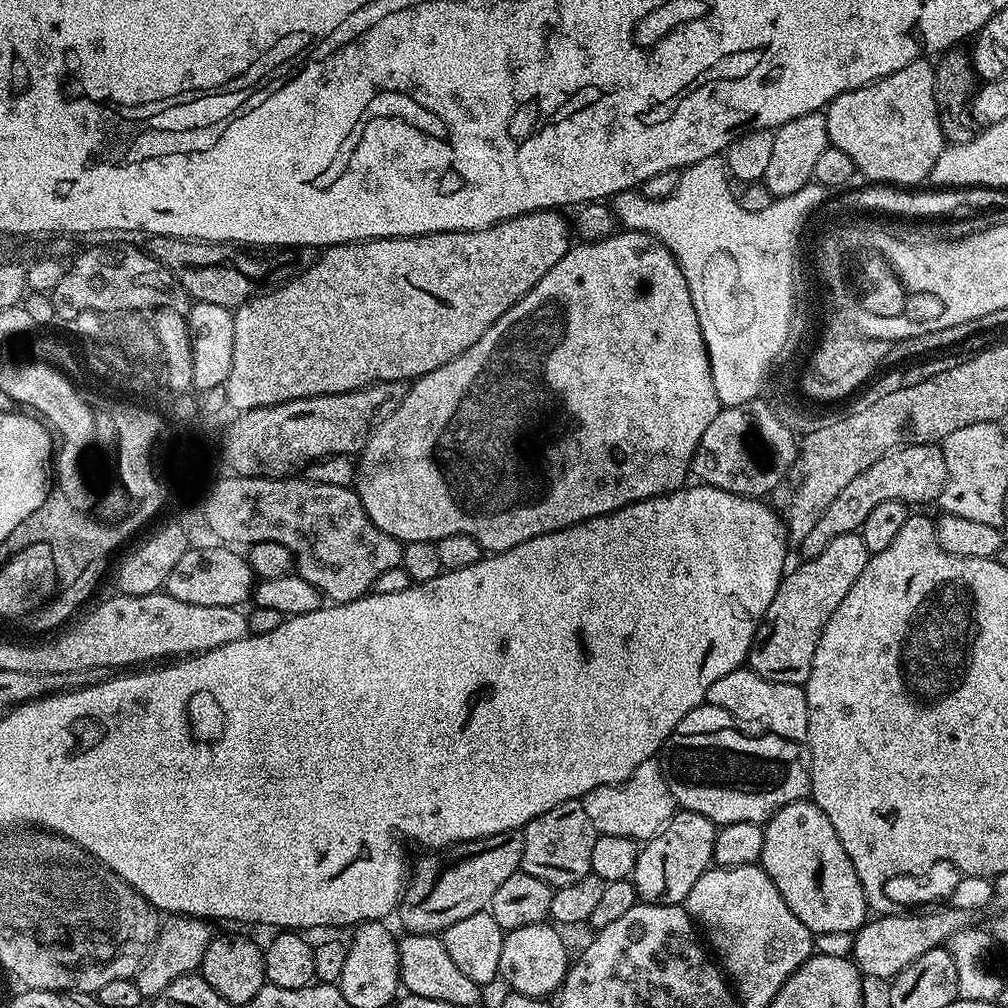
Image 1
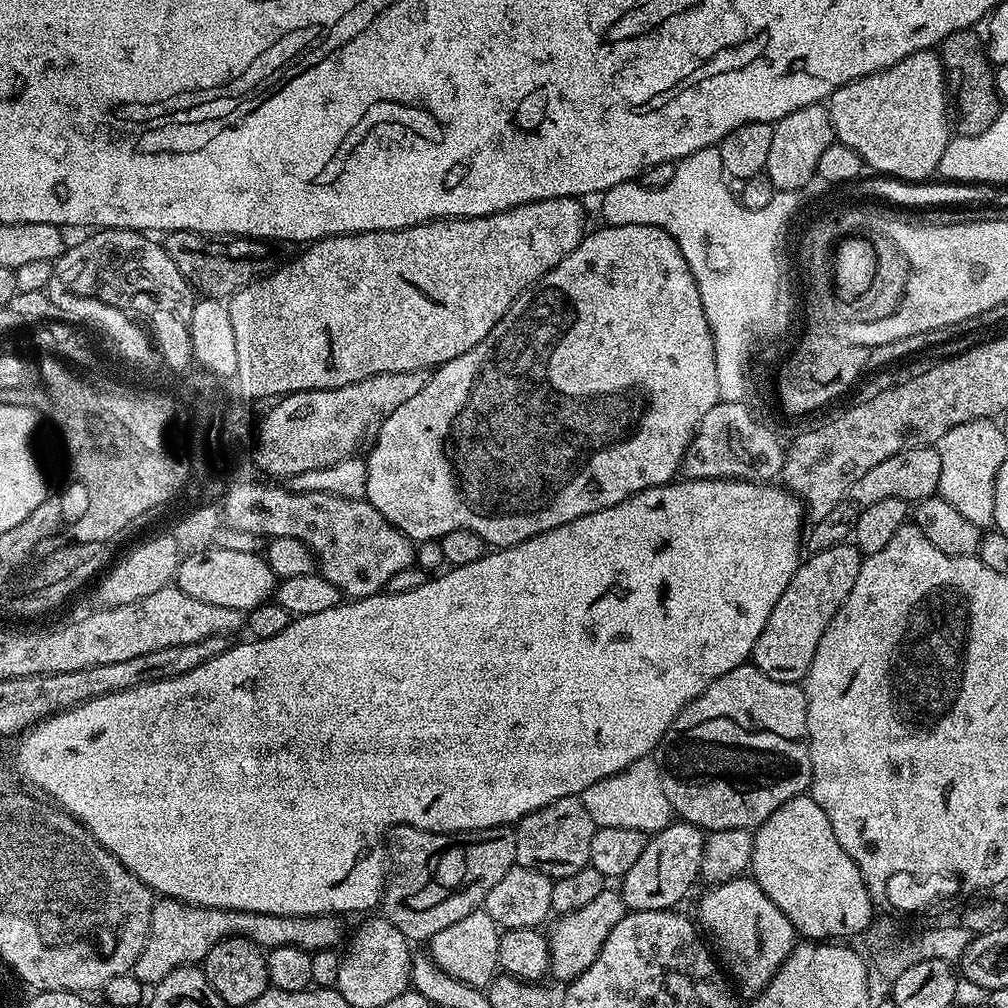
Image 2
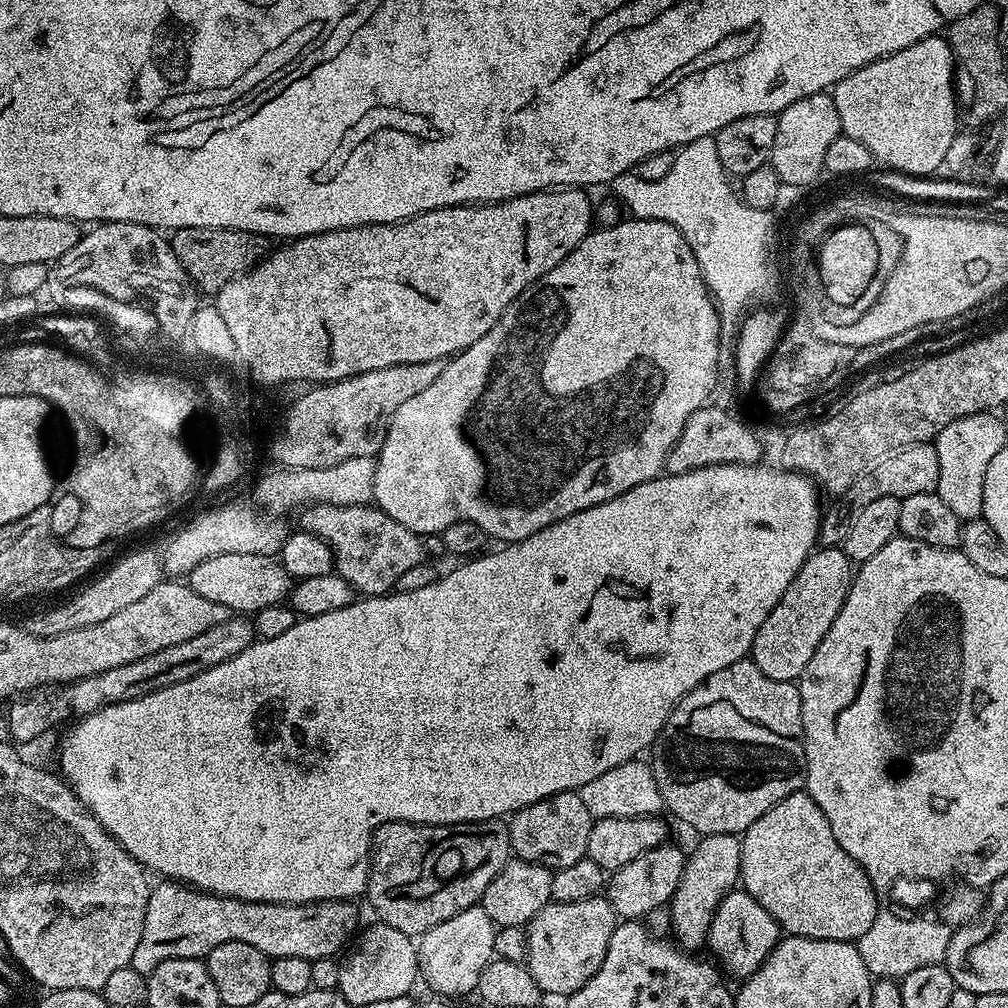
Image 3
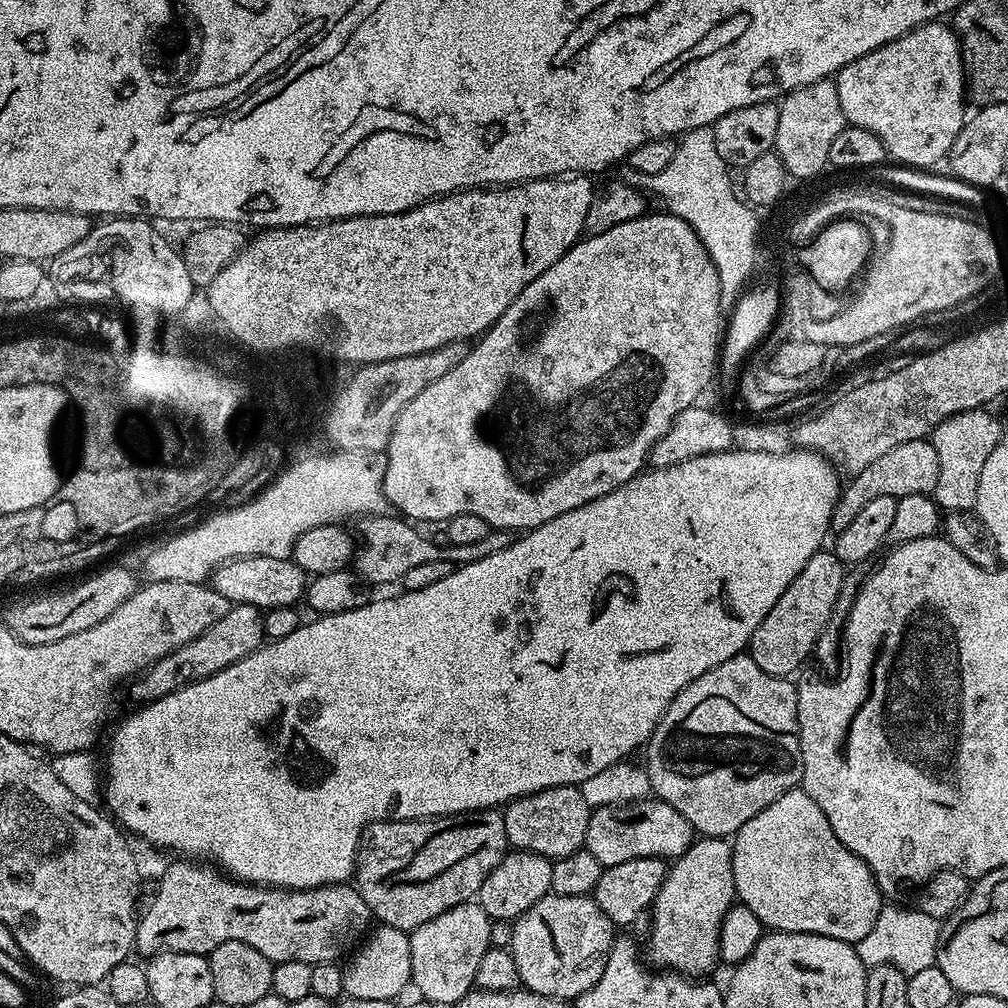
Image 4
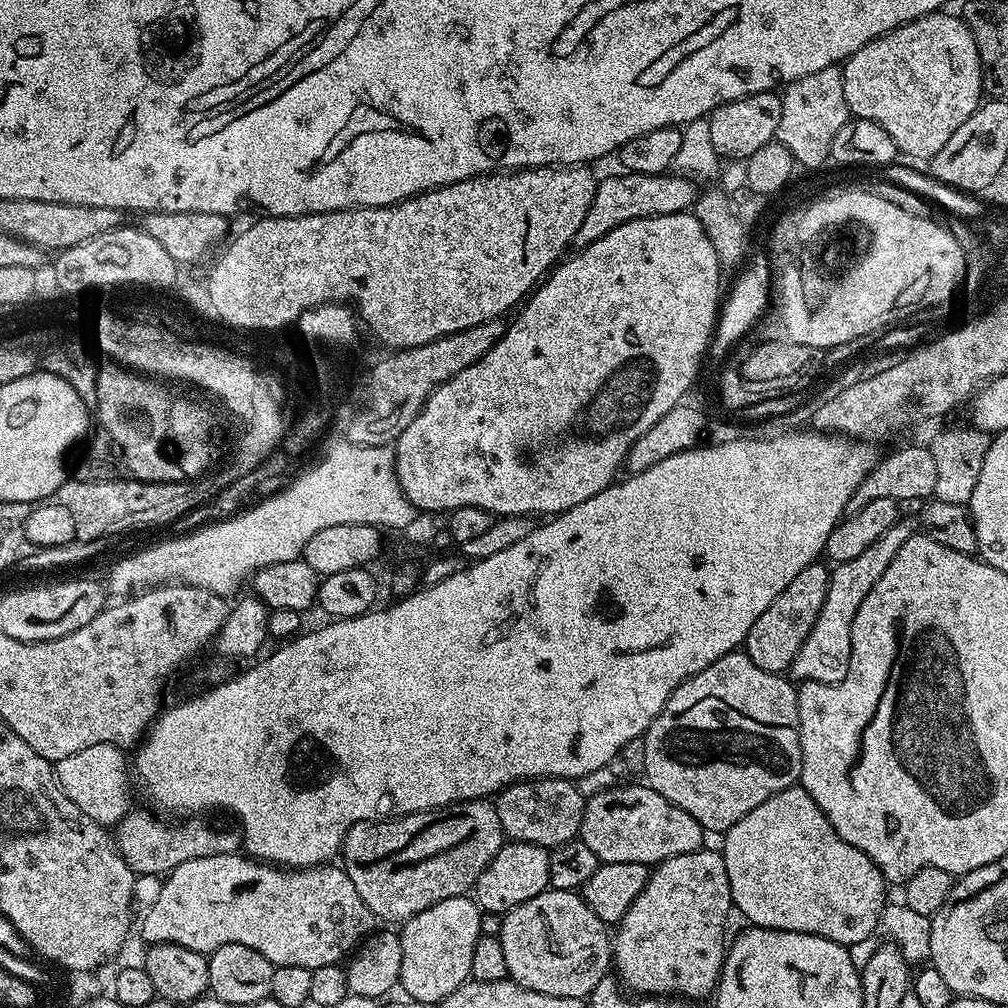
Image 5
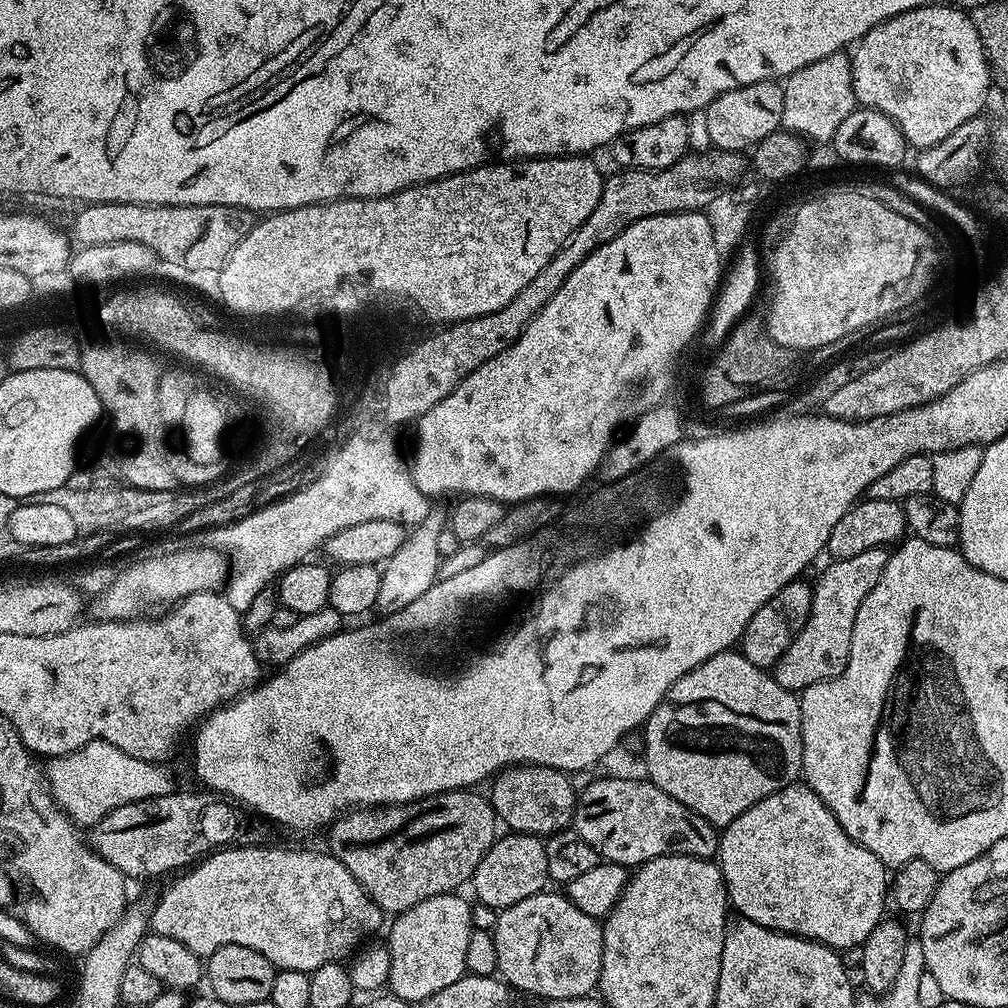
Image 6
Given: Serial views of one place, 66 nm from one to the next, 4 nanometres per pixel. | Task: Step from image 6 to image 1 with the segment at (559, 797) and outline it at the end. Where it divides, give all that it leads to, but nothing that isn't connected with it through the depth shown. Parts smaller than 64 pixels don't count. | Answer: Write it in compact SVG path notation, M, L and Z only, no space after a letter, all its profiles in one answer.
M580 800L562 802L546 814L538 814L522 829L522 858L520 871L534 878L542 878L552 889L571 886L590 875L592 863L590 854L594 854L594 842L598 833L590 822L589 815L583 809Z

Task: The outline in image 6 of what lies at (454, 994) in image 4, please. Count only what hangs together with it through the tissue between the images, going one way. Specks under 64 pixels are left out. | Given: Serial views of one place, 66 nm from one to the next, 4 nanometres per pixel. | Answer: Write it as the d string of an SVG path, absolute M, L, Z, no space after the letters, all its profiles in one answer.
M456 892L438 894L410 906L410 910L399 913L388 932L386 947L390 954L390 974L386 985L391 995L419 1005L421 1000L446 990L446 986L458 982L466 974L466 945L470 942L473 926L473 905L467 903Z

